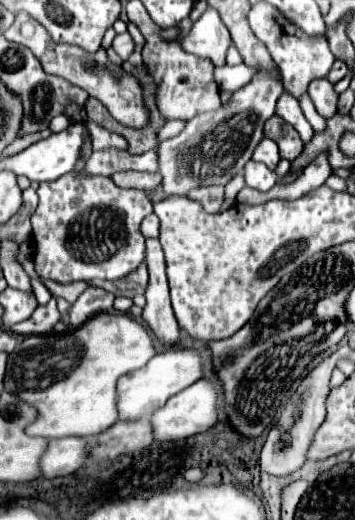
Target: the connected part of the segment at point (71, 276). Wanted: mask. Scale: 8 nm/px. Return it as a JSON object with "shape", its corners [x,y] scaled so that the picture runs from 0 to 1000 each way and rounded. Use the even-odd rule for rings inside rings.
{"shape":[[[256,275],[234,287],[234,310],[211,333],[177,337],[155,348],[121,348],[104,363],[110,394],[87,417],[93,460],[99,460],[99,521],[127,537],[155,537],[172,544],[234,540],[234,537],[341,537],[375,525],[408,502],[408,460],[392,444],[403,417],[431,410],[425,387],[403,367],[341,363],[307,340],[217,340],[234,325],[239,306],[256,294]]]}

